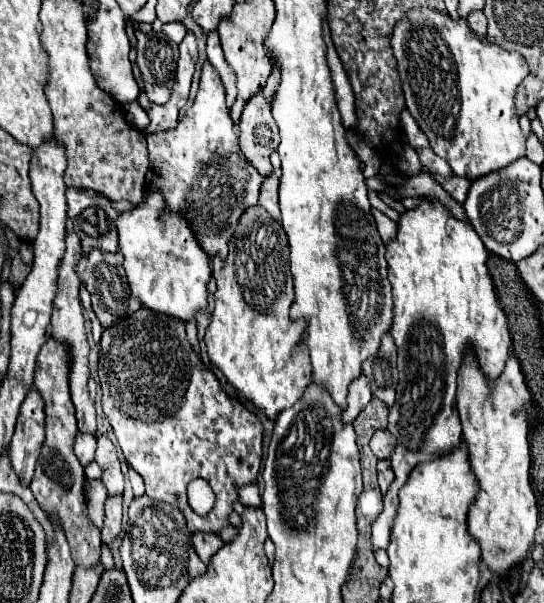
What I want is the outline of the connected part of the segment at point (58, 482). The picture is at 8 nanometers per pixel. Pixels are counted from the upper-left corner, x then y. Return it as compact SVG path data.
M52 337L46 339L38 353L36 363L36 377L34 387L44 399L44 413L46 413L46 439L42 443L42 453L36 463L36 473L30 483L30 489L40 503L44 511L50 515L56 515L62 521L66 539L72 549L72 559L76 565L82 567L94 567L100 563L100 529L92 525L86 511L86 499L84 499L84 469L74 457L72 445L76 439L76 417L74 417L74 405L70 399L70 349Z

